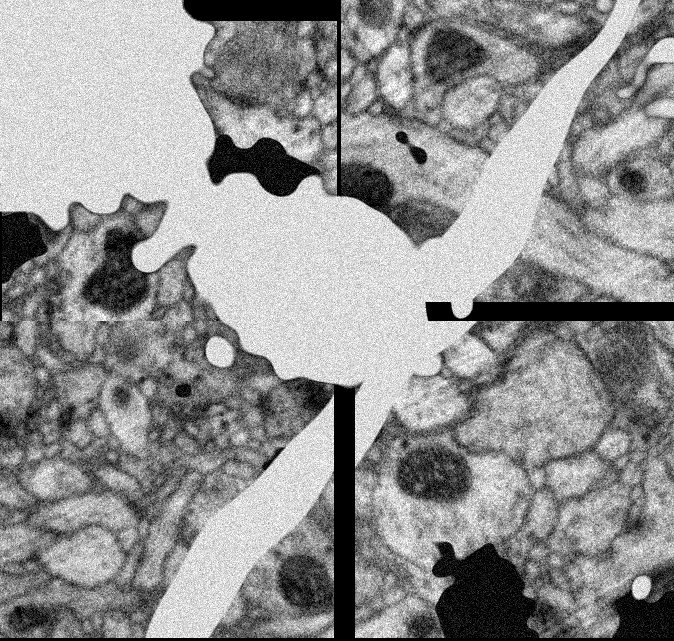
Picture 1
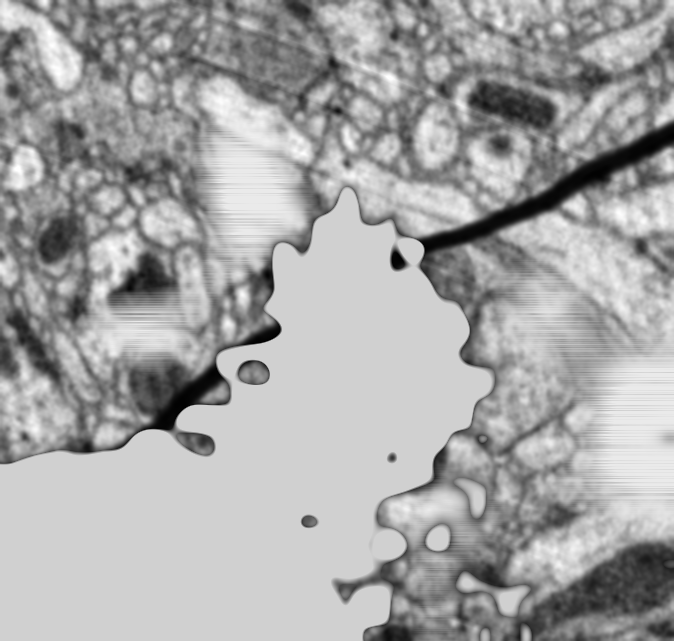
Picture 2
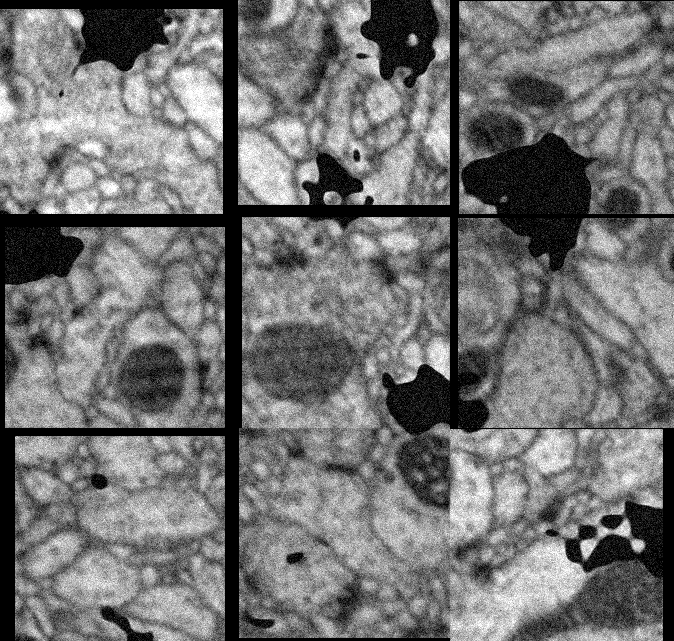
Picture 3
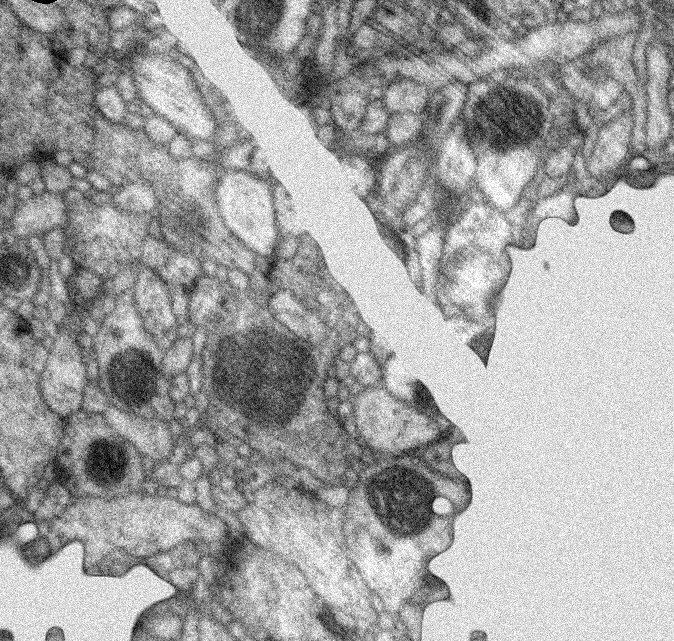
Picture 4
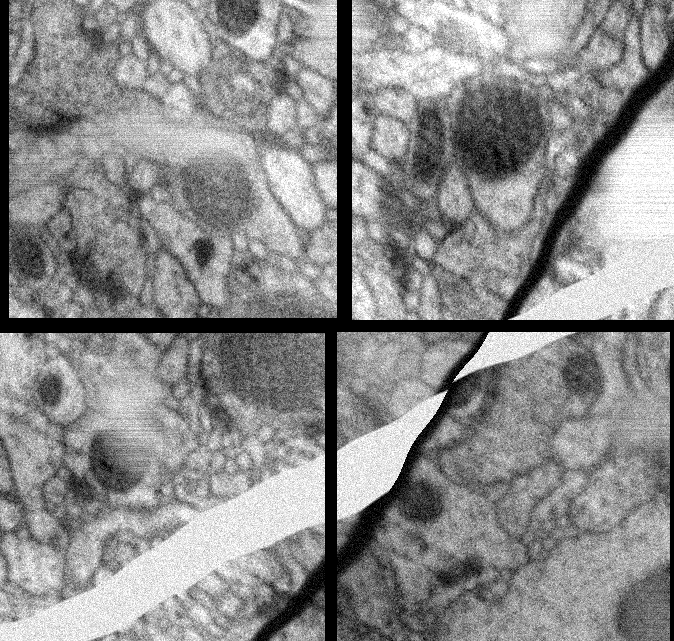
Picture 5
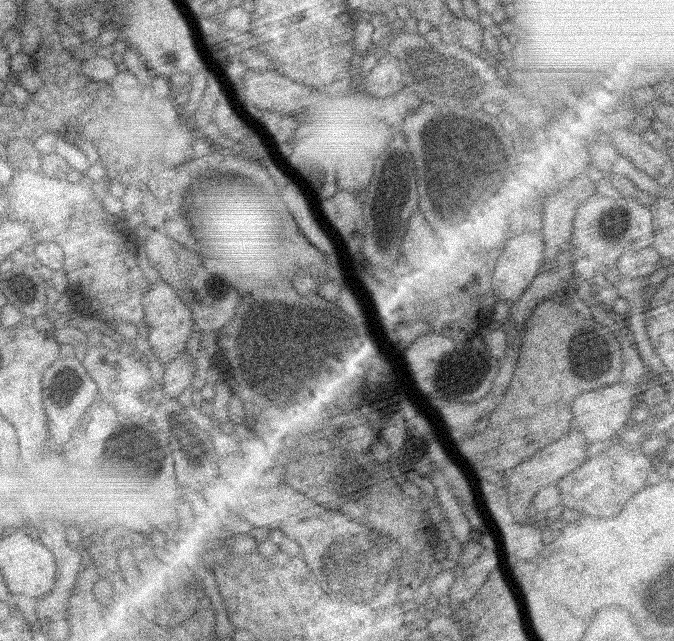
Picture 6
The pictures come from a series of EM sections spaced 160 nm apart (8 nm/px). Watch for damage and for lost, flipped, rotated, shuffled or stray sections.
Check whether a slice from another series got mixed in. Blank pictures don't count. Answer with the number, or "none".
none

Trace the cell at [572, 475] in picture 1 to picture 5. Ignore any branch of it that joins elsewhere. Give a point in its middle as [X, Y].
[582, 444]

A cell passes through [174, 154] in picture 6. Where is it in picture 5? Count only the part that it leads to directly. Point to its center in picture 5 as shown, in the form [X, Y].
[179, 104]

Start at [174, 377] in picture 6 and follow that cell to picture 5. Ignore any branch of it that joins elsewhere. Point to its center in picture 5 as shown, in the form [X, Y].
[173, 365]

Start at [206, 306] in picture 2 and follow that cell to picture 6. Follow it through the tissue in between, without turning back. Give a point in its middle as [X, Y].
[168, 322]

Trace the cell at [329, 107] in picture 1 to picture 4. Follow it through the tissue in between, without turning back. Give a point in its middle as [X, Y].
[400, 96]

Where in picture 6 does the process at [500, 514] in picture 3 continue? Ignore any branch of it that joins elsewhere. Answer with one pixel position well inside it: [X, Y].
[546, 467]

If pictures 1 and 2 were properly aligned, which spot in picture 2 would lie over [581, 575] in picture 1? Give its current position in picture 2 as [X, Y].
[539, 558]

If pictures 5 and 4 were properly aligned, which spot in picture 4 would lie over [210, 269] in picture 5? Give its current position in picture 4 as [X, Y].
[185, 301]

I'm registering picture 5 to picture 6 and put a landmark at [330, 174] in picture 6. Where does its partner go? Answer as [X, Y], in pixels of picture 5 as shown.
[366, 142]

